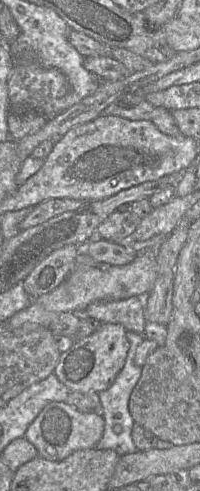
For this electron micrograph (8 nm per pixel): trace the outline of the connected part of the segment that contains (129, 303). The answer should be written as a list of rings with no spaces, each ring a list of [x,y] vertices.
[[[142,297],[98,300],[89,304],[85,313],[101,323],[120,324],[127,331],[133,331],[144,336],[146,316],[145,302]]]

